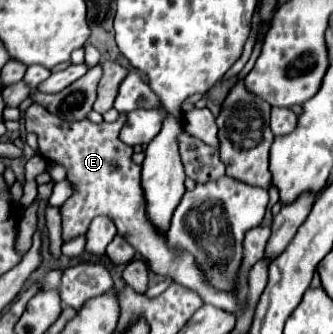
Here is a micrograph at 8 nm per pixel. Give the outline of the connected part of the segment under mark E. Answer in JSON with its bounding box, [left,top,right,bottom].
[24,104,244,314]

